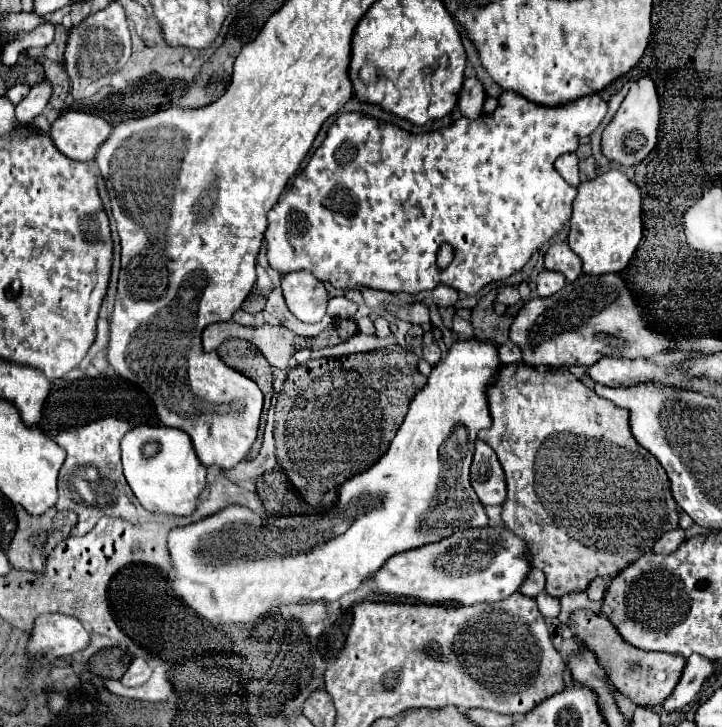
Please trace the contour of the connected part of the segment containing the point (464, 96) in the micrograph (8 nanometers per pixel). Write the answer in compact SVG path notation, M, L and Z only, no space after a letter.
M468 77L462 85L460 99L458 99L458 109L464 117L476 119L482 115L482 105L486 101L486 93L482 83L476 77Z

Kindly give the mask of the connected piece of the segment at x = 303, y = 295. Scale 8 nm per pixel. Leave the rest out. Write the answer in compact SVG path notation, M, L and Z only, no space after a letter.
M308 271L288 273L282 277L282 291L292 315L304 323L318 323L326 315L328 293Z

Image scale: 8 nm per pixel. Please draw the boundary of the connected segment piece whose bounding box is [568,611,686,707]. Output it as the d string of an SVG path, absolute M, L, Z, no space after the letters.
M576 611L568 625L576 627L576 639L580 639L580 643L584 643L590 651L596 653L600 663L606 667L612 685L632 703L640 707L656 707L674 691L676 683L680 681L680 671L684 671L686 663L684 657L670 653L650 653L630 647L630 643L626 643L618 635L618 631L614 631L610 619L600 617L598 613L592 611Z

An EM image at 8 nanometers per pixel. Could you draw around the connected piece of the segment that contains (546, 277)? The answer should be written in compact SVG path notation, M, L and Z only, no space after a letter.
M544 269L536 277L536 293L538 293L538 297L550 297L556 291L560 291L564 287L564 283L566 283L566 279L562 273Z

